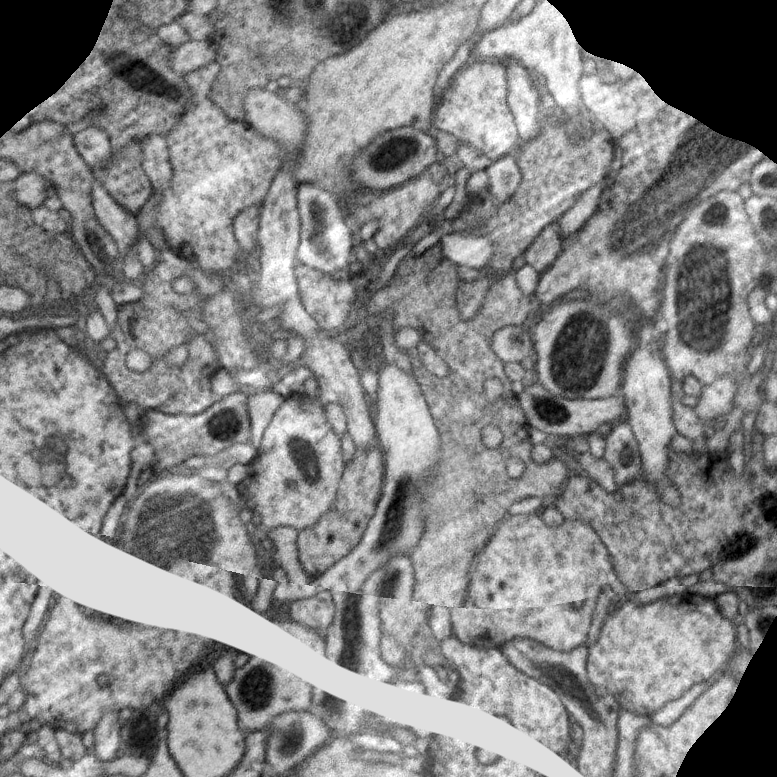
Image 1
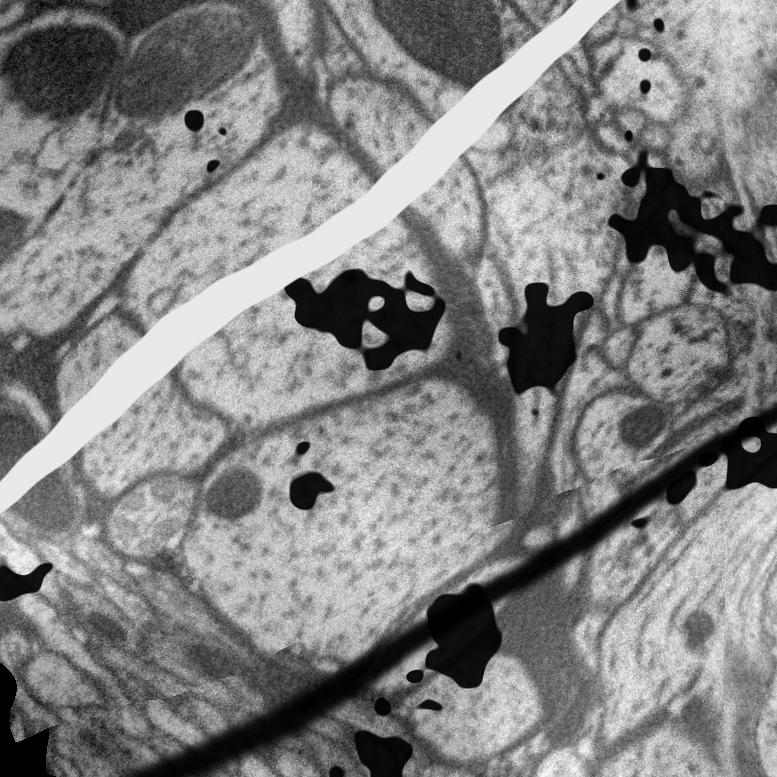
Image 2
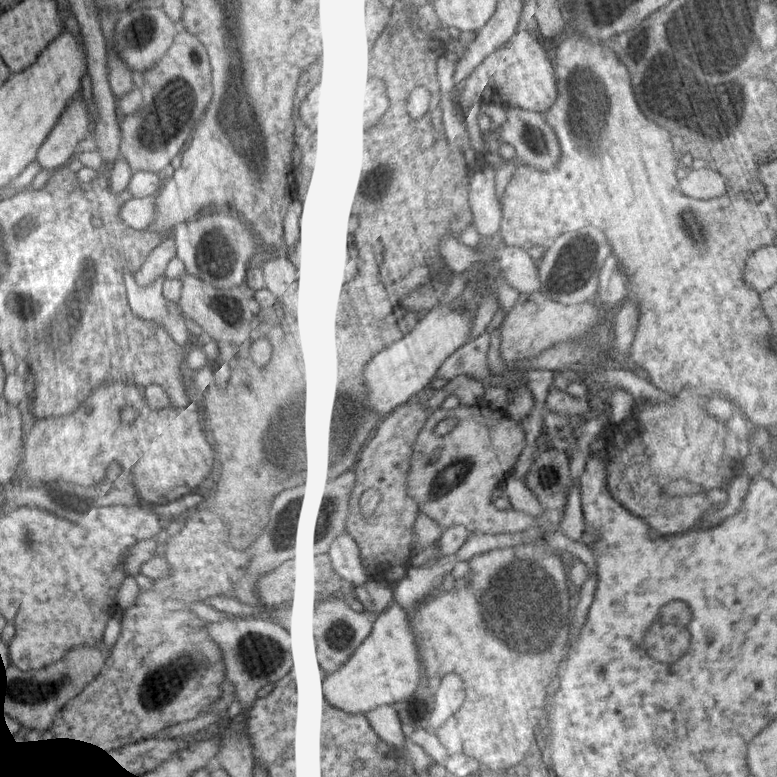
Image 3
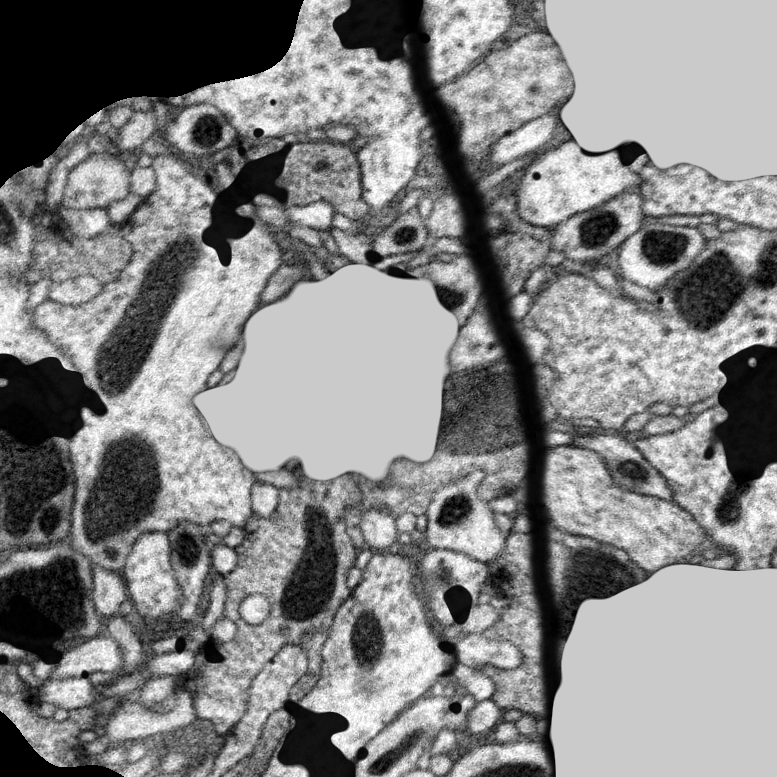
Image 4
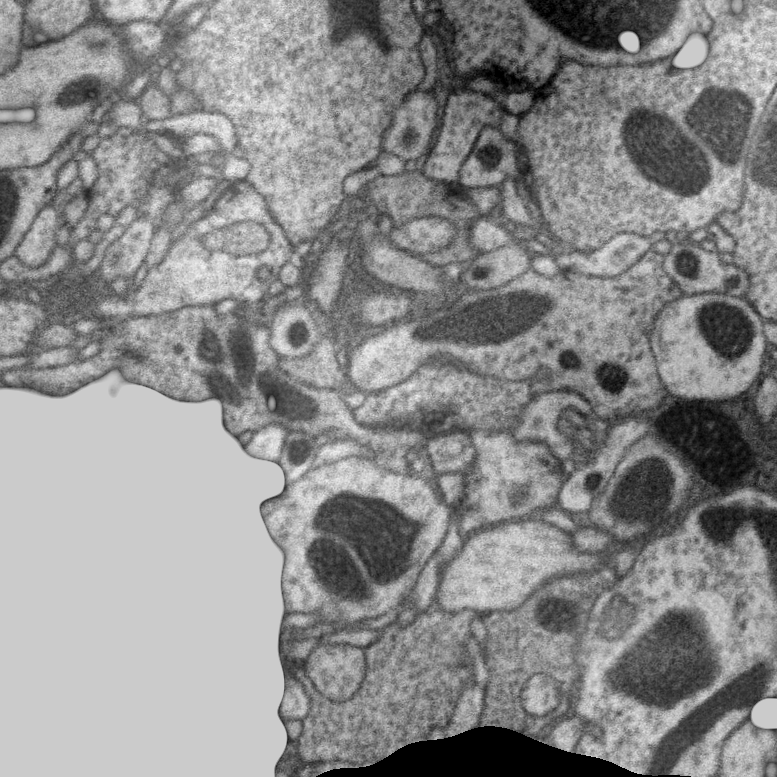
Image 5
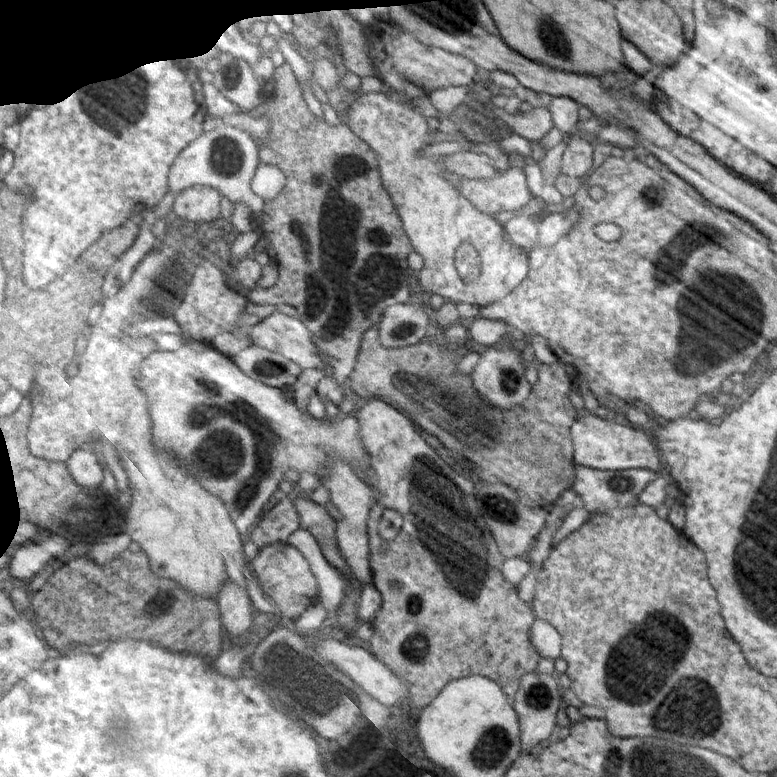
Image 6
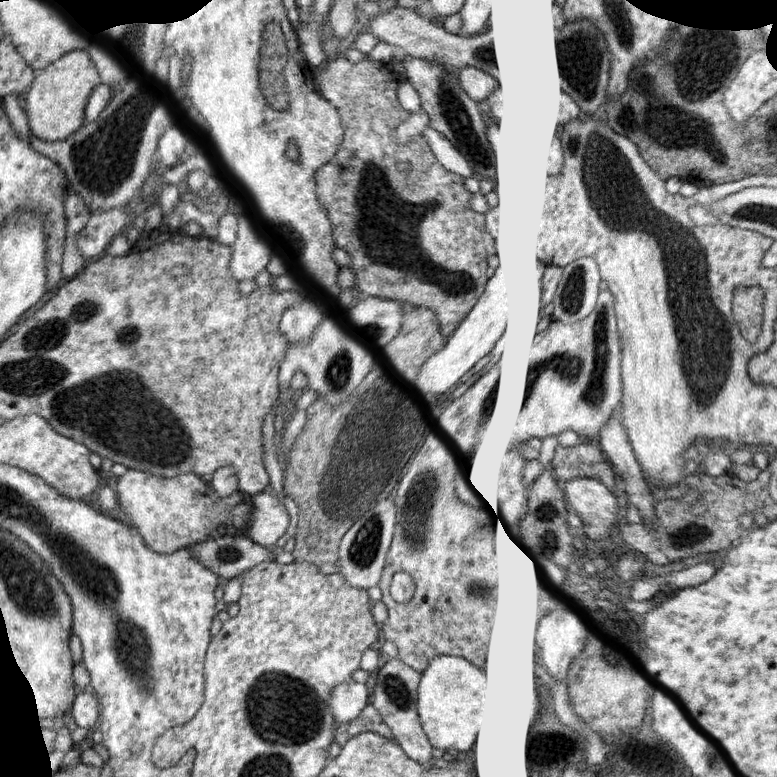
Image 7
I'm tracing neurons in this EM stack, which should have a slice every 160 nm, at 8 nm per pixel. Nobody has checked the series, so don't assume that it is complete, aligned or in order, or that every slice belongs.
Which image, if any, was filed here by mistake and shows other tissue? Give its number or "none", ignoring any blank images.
2

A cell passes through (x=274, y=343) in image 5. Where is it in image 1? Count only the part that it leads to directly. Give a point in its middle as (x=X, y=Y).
(x=511, y=344)

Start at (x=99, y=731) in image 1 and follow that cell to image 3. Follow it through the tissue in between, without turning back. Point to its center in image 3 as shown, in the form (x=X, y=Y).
(x=451, y=693)

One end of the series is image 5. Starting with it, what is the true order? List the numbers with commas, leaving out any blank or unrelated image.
5, 6, 7, 4, 3, 1

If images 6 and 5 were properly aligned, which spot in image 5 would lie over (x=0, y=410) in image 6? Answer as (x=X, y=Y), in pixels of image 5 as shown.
(x=310, y=719)

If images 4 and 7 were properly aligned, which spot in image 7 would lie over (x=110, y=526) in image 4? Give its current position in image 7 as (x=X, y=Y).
(x=585, y=133)

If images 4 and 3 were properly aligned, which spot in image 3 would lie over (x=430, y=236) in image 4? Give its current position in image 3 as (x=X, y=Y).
(x=517, y=493)

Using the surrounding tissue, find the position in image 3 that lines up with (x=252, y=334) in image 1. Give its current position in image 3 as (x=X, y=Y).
(x=582, y=386)

